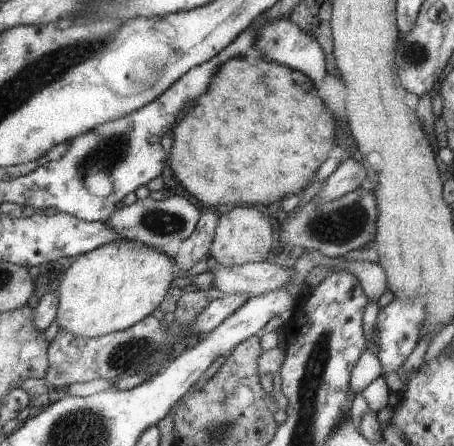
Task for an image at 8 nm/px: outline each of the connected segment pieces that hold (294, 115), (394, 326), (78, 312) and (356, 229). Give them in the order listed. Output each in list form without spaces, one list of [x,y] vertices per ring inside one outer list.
[[[236,56],[230,58],[221,68],[212,76],[206,92],[194,100],[194,106],[188,110],[188,114],[184,114],[182,120],[178,120],[178,124],[174,126],[174,146],[170,150],[168,156],[168,164],[174,172],[174,176],[178,178],[178,182],[184,188],[196,197],[204,208],[209,206],[219,210],[231,208],[232,206],[252,205],[256,206],[259,203],[268,205],[270,202],[282,200],[287,194],[296,194],[306,189],[317,169],[330,157],[332,149],[336,145],[334,114],[330,114],[330,110],[324,112],[324,102],[318,96],[314,82],[302,72],[296,71],[287,65],[280,65],[271,60],[265,60],[263,57],[252,62],[247,56]]]
[[[422,296],[413,299],[395,297],[390,304],[380,308],[375,325],[374,338],[378,345],[378,361],[384,368],[382,376],[396,371],[412,354],[419,343],[422,326],[427,322],[429,314],[422,302]]]
[[[114,241],[101,245],[91,252],[79,255],[78,260],[68,270],[64,270],[62,282],[57,290],[58,305],[55,321],[60,331],[84,339],[94,339],[130,328],[151,313],[157,314],[157,308],[171,288],[174,270],[176,270],[176,263],[172,258],[158,249],[135,241]]]
[[[359,187],[328,203],[316,203],[313,199],[291,218],[281,216],[280,237],[285,244],[304,249],[317,249],[325,256],[336,258],[346,253],[368,248],[375,239],[377,209],[373,193]]]

